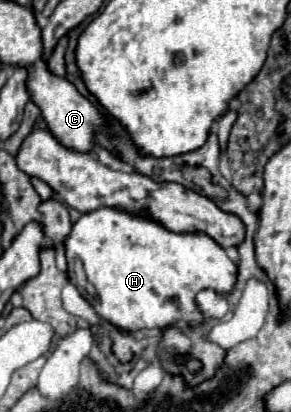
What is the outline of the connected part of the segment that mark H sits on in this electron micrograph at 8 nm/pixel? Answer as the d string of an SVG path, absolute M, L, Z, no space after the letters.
M100 208L82 214L66 236L64 250L70 282L76 286L74 256L78 256L84 264L86 280L96 290L96 296L92 296L78 286L82 296L94 306L100 318L116 328L128 328L130 332L166 328L180 320L200 324L202 314L198 314L194 304L196 292L212 288L220 294L228 294L236 284L236 264L210 236L202 232L174 234L152 220L136 218L116 208Z

